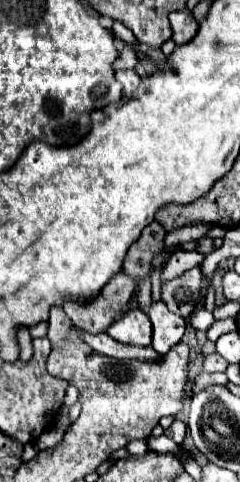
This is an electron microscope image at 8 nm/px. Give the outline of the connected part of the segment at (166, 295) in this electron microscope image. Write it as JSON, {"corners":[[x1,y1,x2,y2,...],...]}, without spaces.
{"corners":[[192,268,186,274,164,282,162,284,162,300,166,302,168,310,172,310,174,314,188,318,194,308,196,302,200,300,200,282,202,282,202,274,200,268]]}

